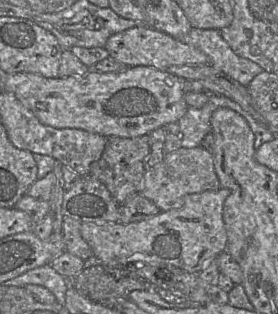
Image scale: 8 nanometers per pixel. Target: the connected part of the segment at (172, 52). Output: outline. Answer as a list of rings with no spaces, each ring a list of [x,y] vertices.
[[[147,25],[136,26],[110,36],[104,47],[109,57],[128,67],[146,66],[167,70],[171,66],[207,65],[209,57],[201,50],[181,40],[151,28]]]

